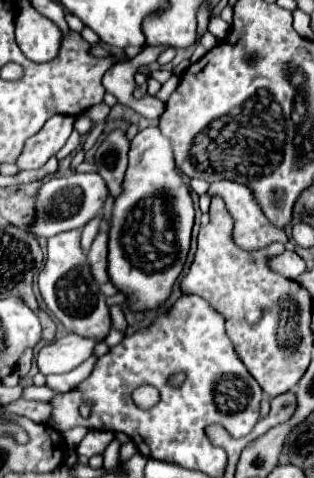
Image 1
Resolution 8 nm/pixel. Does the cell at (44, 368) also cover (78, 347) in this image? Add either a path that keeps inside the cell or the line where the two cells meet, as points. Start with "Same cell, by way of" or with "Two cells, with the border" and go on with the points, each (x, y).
Same cell, by way of (62, 359)

